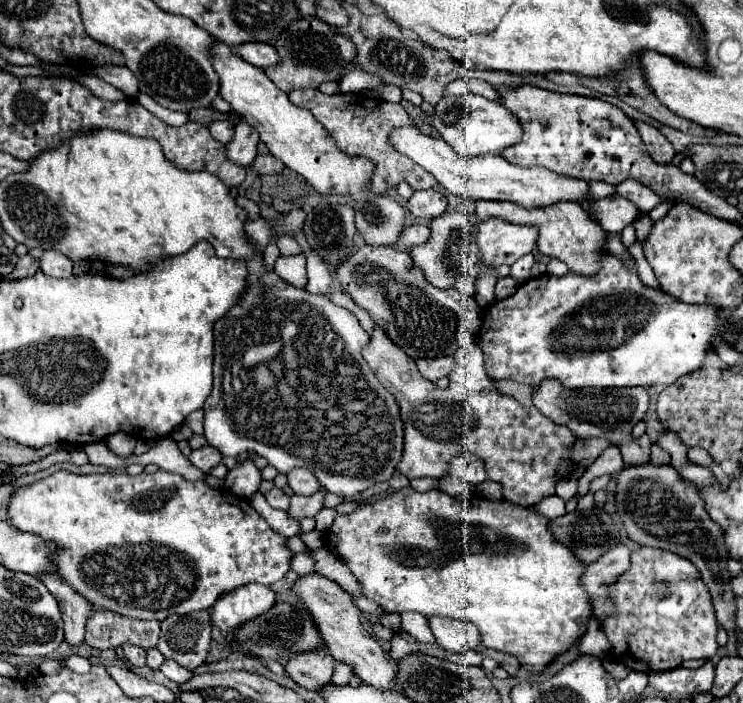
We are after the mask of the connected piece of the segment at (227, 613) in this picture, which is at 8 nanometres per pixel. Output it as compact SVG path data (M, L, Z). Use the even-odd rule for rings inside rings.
M257 583L243 585L233 593L225 593L225 597L217 601L217 605L211 609L211 623L227 633L229 629L235 629L241 623L269 611L273 603L275 593L271 591L271 587Z

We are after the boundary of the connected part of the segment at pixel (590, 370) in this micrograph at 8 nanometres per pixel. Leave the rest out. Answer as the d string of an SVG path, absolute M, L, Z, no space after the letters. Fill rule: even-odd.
M605 255L603 261L601 261L601 271L595 277L581 277L581 275L575 275L575 273L567 273L565 277L541 275L537 279L529 279L523 285L519 285L519 289L511 297L501 299L501 301L493 301L493 305L489 305L485 309L477 343L483 349L485 369L487 369L487 375L491 379L513 379L513 381L525 383L525 385L539 385L543 379L557 379L557 381L561 381L569 389L581 389L581 387L635 387L635 385L651 387L651 385L671 385L681 375L701 367L707 349L713 347L711 339L715 335L727 333L725 325L723 325L723 319L717 319L717 317L719 317L719 311L715 307L709 307L709 305L685 305L685 303L677 301L675 297L671 297L667 293L643 287L639 277L637 277L637 269L635 267L629 269L617 257Z

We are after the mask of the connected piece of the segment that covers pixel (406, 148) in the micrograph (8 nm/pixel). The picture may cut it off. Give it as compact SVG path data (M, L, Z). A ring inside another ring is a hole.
M415 127L395 129L391 133L391 145L399 153L411 157L425 171L429 171L437 179L437 183L443 185L447 191L457 193L461 197L487 199L487 201L511 201L525 209L549 207L549 205L561 203L561 201L575 201L575 203L581 203L587 211L591 209L591 205L595 201L589 197L589 183L583 179L553 173L543 167L529 167L529 169L517 167L517 165L511 165L509 161L505 161L501 157L501 153L461 157L443 139L433 139L433 137L421 135L421 131Z

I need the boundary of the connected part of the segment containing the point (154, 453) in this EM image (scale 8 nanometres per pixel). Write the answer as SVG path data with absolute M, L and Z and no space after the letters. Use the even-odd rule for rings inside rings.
M163 439L163 441L157 441L145 455L131 455L129 459L129 465L131 463L141 463L141 465L147 465L147 463L157 463L159 469L165 469L169 473L179 473L183 477L187 477L189 481L203 481L207 477L205 471L199 471L197 467L193 467L187 457L183 457L183 453L179 451L177 443L173 439Z

